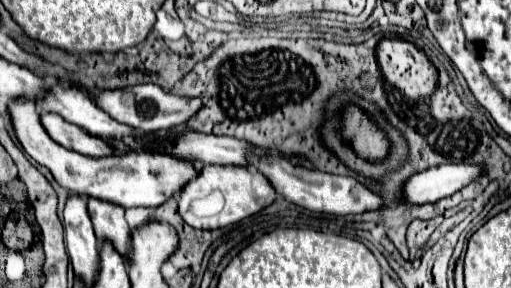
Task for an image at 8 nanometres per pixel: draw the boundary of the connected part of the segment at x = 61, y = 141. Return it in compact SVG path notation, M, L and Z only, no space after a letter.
M44 113L42 125L48 131L48 135L62 147L68 147L72 151L78 151L82 155L100 159L100 157L110 157L110 155L120 155L110 143L96 139L94 135L88 135L88 131L60 119L56 113Z

